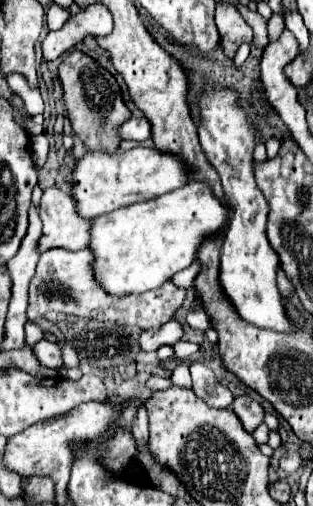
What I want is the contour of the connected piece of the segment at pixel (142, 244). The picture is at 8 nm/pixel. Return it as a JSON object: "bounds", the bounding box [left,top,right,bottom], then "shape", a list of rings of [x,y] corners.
{"bounds":[89,182,231,296],"shape":[[[187,182],[157,200],[97,216],[91,224],[89,242],[95,280],[113,296],[161,288],[175,272],[187,268],[195,260],[197,248],[207,236],[227,228],[229,218],[231,208],[223,206],[223,202],[213,196],[211,188],[201,182]]]}

